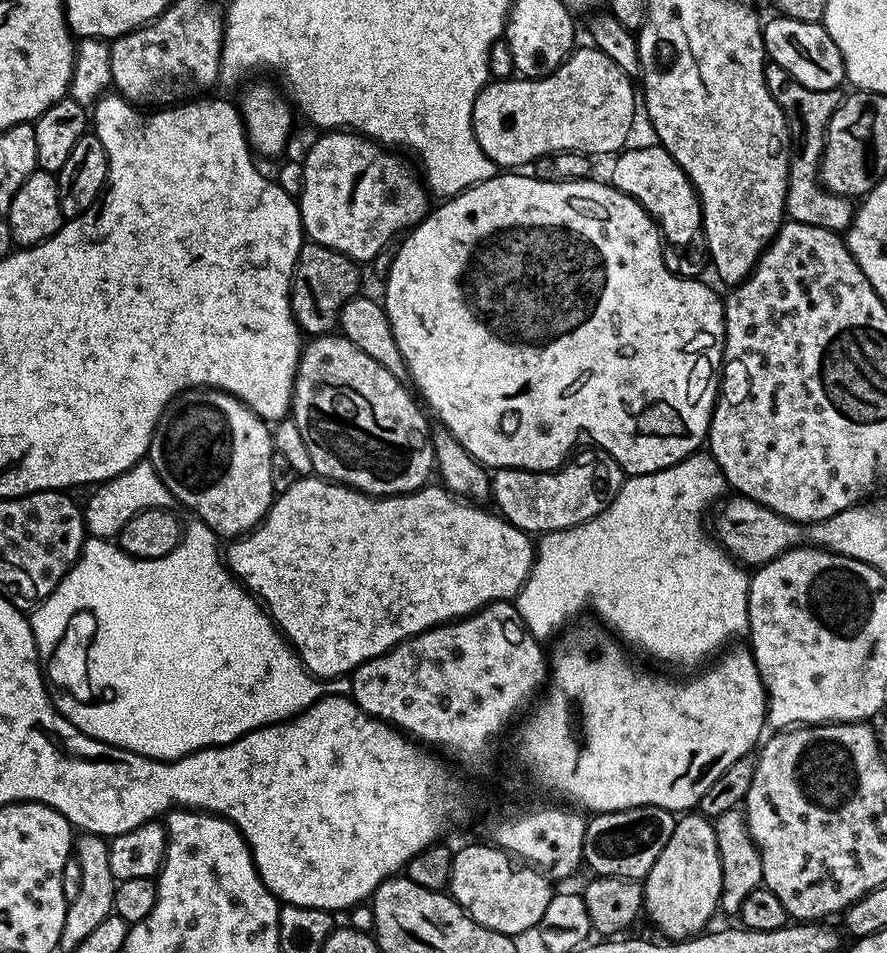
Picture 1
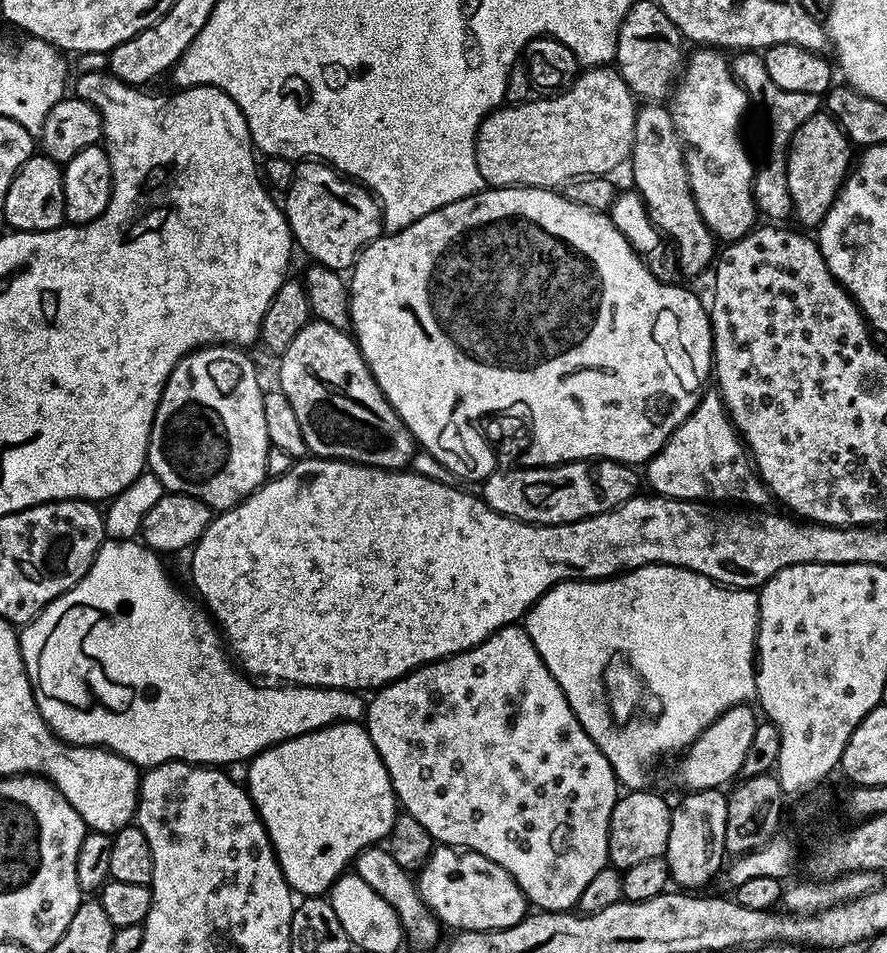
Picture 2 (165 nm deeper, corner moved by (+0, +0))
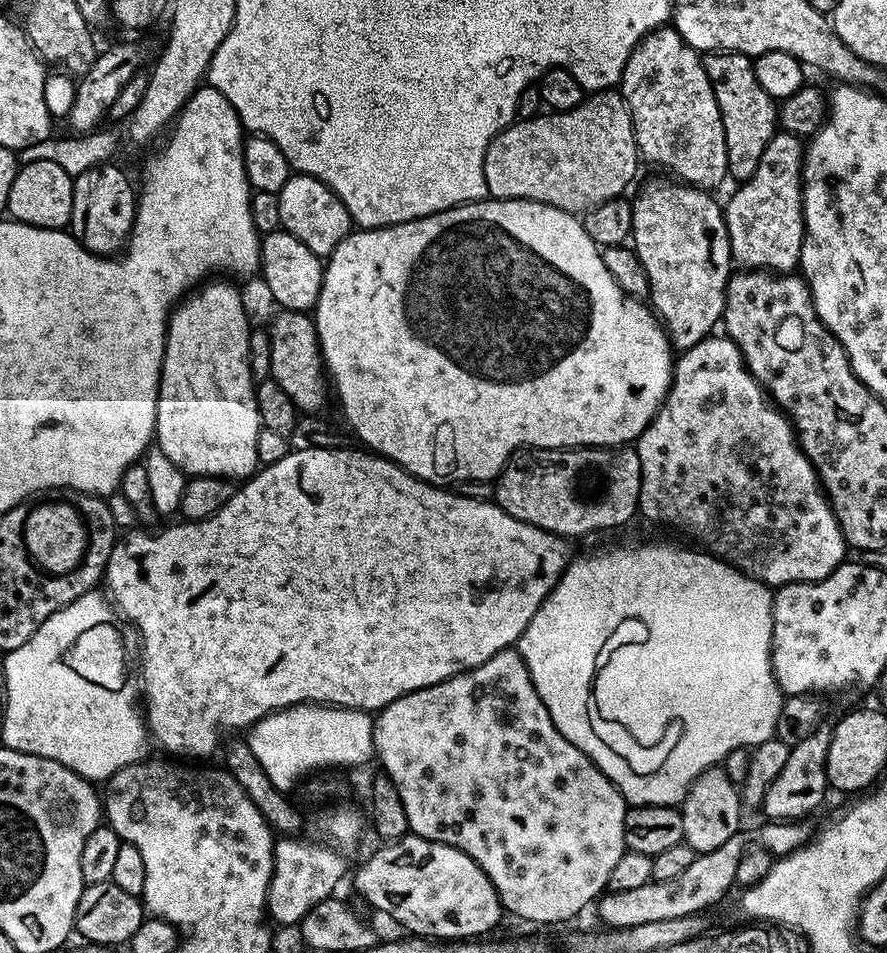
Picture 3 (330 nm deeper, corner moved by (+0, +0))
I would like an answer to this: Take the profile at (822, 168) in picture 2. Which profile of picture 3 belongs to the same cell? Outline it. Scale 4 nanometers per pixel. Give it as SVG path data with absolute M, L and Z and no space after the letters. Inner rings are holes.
M783 130L777 131L758 158L758 170L754 170L754 174L737 187L740 189L729 198L728 204L726 200L723 205L732 259L741 269L767 270L773 274L792 274L797 271L804 245L804 149L801 137Z

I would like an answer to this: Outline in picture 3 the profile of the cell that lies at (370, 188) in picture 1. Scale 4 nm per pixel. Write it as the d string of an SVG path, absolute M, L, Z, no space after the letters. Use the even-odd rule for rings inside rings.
M294 174L286 186L282 186L275 200L276 212L280 215L279 227L298 238L302 246L314 250L318 257L331 256L333 250L353 231L352 215L346 206L321 180L313 176Z

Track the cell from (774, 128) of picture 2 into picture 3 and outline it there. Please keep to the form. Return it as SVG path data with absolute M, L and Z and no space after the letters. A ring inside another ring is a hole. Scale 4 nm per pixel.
M705 52L702 56L706 78L710 78L710 86L714 90L714 98L718 102L718 110L722 118L722 130L726 134L726 162L728 175L736 182L743 182L758 170L758 158L762 150L770 142L770 138L778 131L778 104L766 90L762 90L762 82L756 77L756 65L753 57L743 56L741 52Z

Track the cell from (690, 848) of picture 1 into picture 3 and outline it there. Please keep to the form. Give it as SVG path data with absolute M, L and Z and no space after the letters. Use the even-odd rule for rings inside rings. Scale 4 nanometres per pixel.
M727 767L708 768L688 787L688 792L684 795L680 808L684 831L683 843L689 844L698 854L718 850L722 842L741 831L740 812L742 813L740 789L737 781L730 778Z

